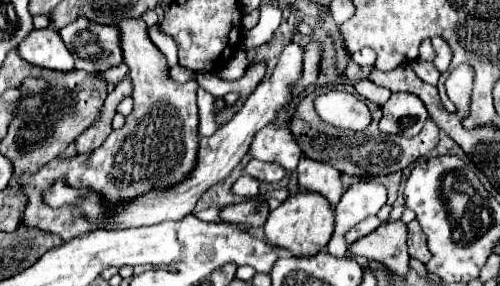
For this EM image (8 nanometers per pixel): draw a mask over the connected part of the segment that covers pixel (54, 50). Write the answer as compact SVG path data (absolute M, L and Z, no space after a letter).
M53 28L33 30L19 44L17 50L21 58L41 68L53 68L53 70L63 70L63 72L73 70L73 56L65 48L59 32L53 32Z

